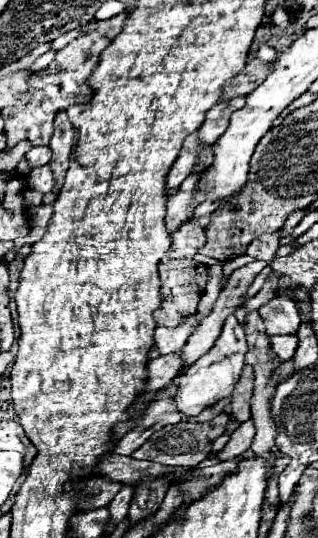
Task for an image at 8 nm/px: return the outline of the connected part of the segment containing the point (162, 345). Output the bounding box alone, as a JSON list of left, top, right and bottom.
[154,314,198,354]

